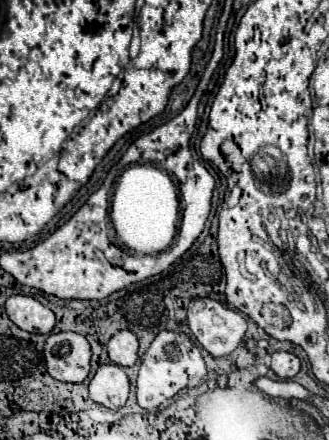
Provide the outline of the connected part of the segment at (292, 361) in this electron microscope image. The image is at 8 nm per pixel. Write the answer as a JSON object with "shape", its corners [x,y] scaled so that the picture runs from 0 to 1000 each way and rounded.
{"shape":[[[833,800],[821,836],[845,850],[845,859],[875,864],[875,859],[894,859],[906,850],[912,818],[881,800]]]}

